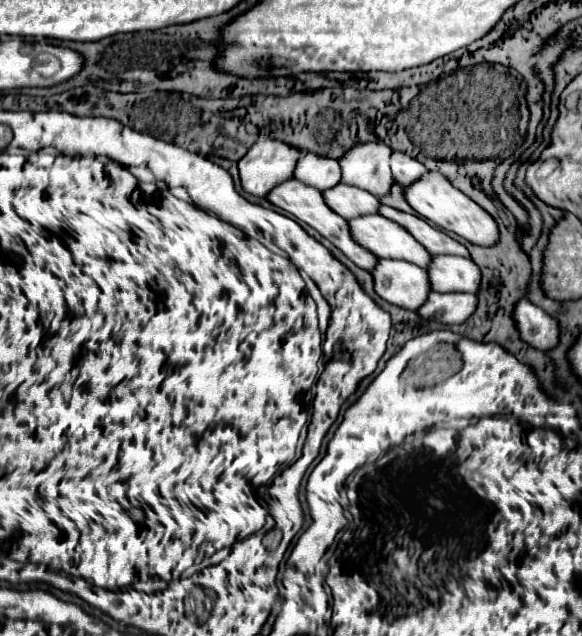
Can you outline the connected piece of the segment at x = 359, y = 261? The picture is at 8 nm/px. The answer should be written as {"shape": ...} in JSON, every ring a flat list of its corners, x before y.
{"shape":[[293,178,293,180,277,186,273,192,269,192,267,200,269,200,271,204,275,204,277,208,289,212,289,214,295,216,297,220,301,220,301,222,309,224,311,228,315,228,321,236,325,236,325,238,327,238,329,242,333,242,339,250,343,250,357,266,361,266,361,268,365,268,365,270,369,270,369,272,377,266,379,258,377,258,373,252,369,252,367,248,363,248,359,242,353,240,349,222,325,204,325,198,323,198,323,192,321,192,321,190,317,190,317,188,313,188,313,186,307,186,307,184,303,184,303,182,299,182,299,180]]}

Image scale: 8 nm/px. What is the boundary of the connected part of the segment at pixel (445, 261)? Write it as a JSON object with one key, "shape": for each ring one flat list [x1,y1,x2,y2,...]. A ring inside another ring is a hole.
{"shape":[[433,256,433,264,427,268,429,278,433,280,435,292,473,292,481,290,481,270,471,258,461,256]]}

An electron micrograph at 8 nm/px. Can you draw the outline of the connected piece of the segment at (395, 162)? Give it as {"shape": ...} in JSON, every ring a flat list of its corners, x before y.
{"shape":[[393,152,393,156,391,156,391,168,393,168,395,182,399,182,405,188,411,186,423,174,429,172,419,160,415,160,415,158,411,158,411,156,403,154,403,152]]}

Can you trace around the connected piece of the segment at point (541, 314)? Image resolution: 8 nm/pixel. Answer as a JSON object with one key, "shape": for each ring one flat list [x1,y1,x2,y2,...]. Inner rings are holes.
{"shape":[[521,300,517,304,517,328,521,328,521,336,525,342,535,344,535,348,551,350,559,344,559,322,539,306,529,300]]}

